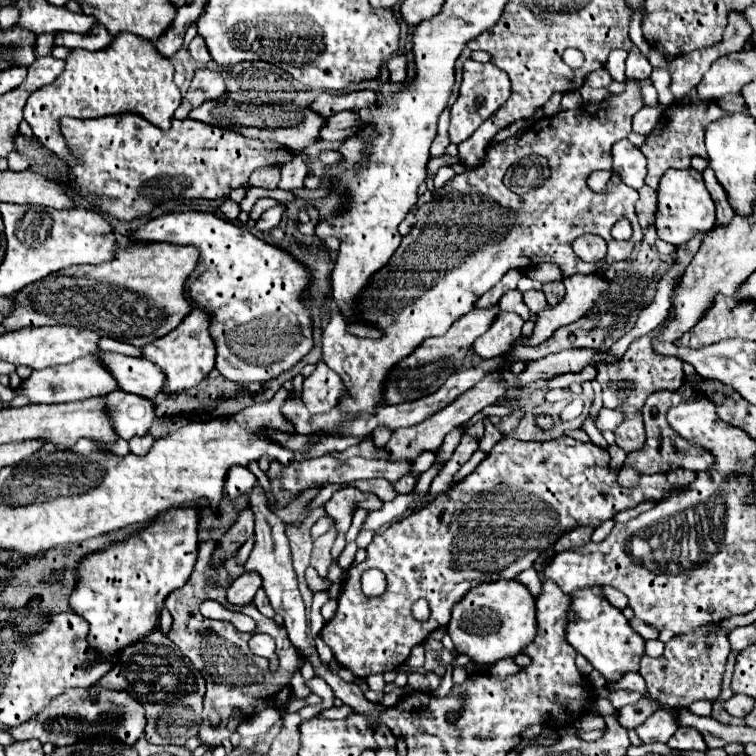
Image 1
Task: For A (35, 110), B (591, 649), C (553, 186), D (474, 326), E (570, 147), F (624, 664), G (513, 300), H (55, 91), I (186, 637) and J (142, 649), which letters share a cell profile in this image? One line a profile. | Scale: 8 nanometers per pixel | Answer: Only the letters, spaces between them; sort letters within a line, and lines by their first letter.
A H
B F
C E
D
G
I
J

